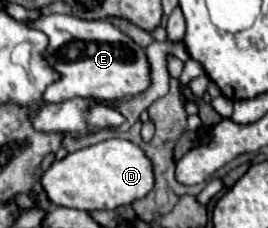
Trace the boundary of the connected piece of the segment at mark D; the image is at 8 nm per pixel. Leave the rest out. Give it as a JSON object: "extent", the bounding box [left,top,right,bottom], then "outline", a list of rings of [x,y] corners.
{"extent":[42,138,154,210],"outline":[[[118,138],[72,152],[64,160],[56,160],[42,174],[42,184],[48,198],[58,206],[78,210],[114,210],[118,206],[132,204],[134,200],[148,196],[154,182],[154,166],[144,150],[130,140]]]}

